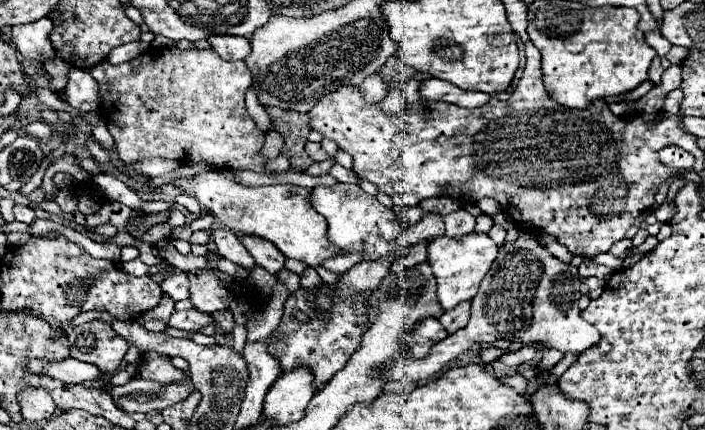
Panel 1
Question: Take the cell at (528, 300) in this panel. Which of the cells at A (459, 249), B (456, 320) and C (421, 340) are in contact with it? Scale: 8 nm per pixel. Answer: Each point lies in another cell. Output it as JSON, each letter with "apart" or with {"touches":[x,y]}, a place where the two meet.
{"A":{"touches":[485,274]},"B":{"touches":[467,323]},"C":{"touches":[428,352]}}

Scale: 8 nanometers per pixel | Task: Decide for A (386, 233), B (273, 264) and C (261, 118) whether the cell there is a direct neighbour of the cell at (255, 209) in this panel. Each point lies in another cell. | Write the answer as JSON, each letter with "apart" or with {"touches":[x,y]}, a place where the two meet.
{"A":{"touches":[327,224]},"B":{"touches":[266,239]},"C":"apart"}

